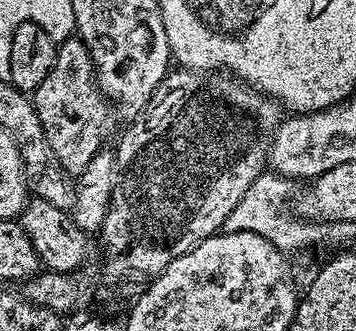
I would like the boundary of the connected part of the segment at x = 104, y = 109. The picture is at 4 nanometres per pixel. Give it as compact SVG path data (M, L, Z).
M77 37L61 40L58 43L58 56L48 69L48 77L32 92L32 102L44 125L44 137L58 158L58 163L67 176L76 177L88 169L88 161L103 150L106 130L110 127L111 104L98 88L98 76L94 73L94 62L84 45Z

